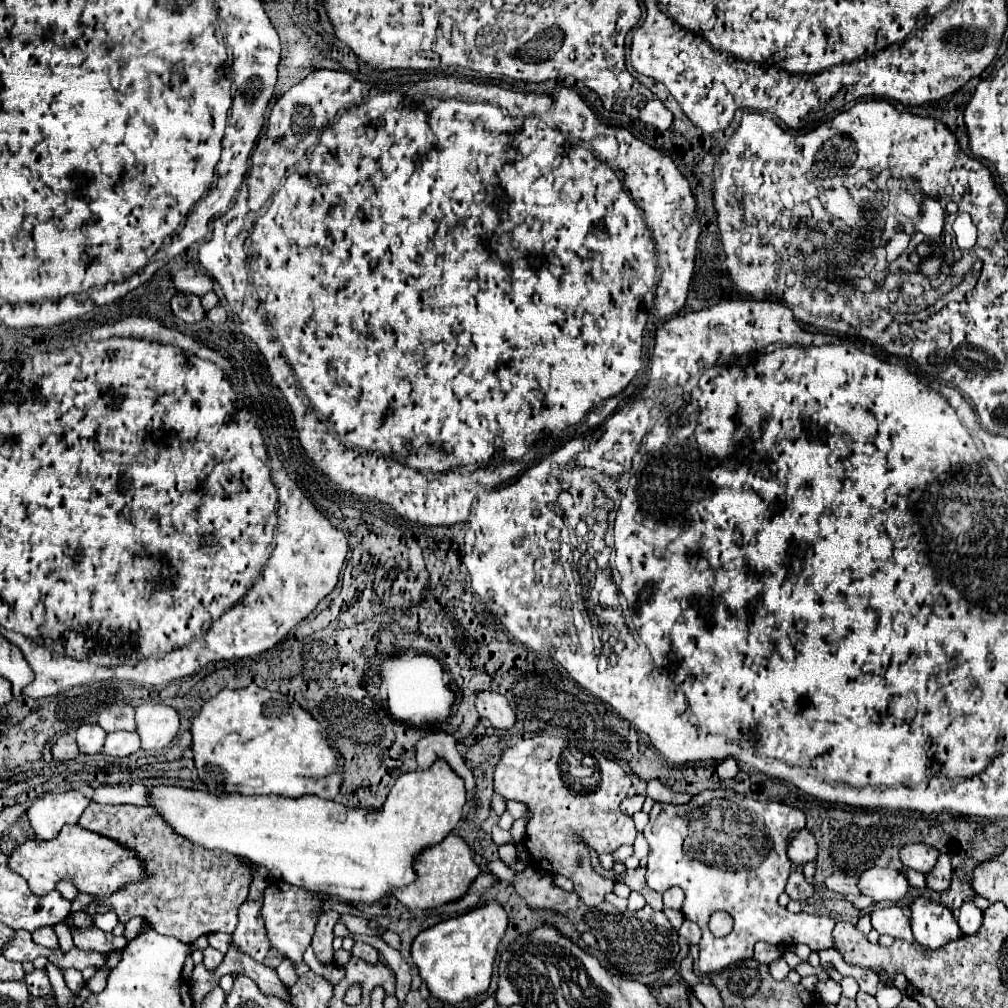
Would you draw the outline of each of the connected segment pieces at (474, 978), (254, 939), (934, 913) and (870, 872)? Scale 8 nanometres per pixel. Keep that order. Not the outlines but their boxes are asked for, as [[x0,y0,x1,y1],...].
[[411,901,507,1005],[233,901,271,961],[909,897,961,949],[857,867,909,903]]

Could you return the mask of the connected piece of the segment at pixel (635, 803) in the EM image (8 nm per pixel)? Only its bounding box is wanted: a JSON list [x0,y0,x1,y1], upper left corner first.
[621,795,645,815]

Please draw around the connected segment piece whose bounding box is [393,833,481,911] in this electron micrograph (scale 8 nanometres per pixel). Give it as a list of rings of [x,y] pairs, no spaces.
[[[447,835],[441,843],[425,847],[413,861],[413,869],[415,869],[415,883],[407,885],[407,887],[395,887],[393,895],[397,897],[399,903],[403,903],[409,909],[435,909],[441,907],[443,903],[455,901],[459,899],[469,883],[481,873],[479,865],[475,865],[473,861],[473,853],[469,849],[469,845],[457,837],[457,835]]]

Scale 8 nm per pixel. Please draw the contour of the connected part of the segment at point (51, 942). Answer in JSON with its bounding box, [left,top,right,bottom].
[33,927,59,949]

